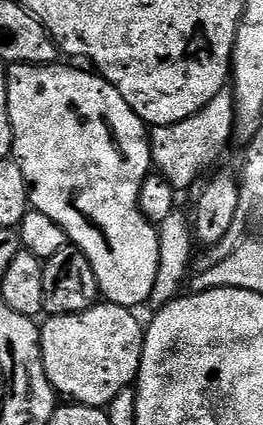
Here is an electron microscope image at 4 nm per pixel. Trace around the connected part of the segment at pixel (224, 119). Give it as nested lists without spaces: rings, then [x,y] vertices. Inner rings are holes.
[[[224,89],[195,115],[179,123],[154,126],[150,132],[150,145],[156,172],[167,179],[173,189],[184,191],[189,188],[222,155],[229,141],[232,142],[235,113],[233,94]]]

